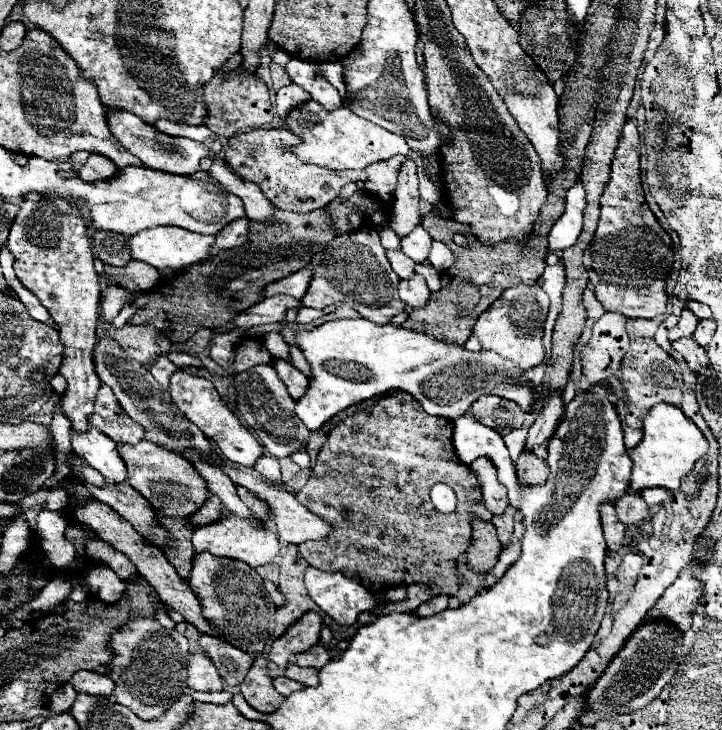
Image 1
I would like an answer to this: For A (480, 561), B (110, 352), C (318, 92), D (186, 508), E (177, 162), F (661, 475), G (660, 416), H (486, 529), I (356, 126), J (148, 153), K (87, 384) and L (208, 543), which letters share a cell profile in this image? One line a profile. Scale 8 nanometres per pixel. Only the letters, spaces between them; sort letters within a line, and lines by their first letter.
A H
B
C
D
E J
F G
I
K
L

